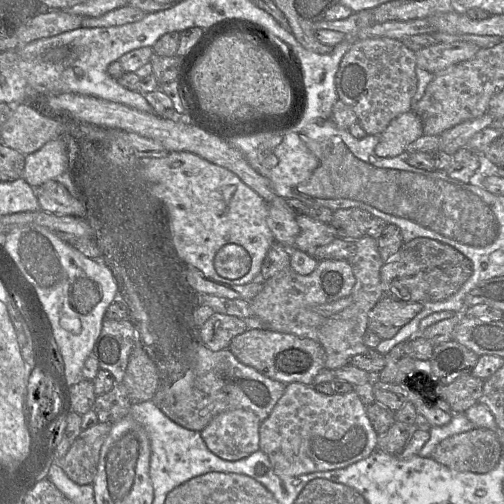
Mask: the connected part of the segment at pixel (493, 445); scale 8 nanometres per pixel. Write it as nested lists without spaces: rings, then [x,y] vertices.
[[[474,428],[442,440],[431,457],[455,471],[485,474],[497,467],[501,451],[495,432]]]

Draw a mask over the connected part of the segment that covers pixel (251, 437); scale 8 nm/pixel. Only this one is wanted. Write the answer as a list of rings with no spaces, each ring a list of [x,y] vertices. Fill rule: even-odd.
[[[234,409],[217,415],[200,434],[208,449],[216,456],[237,461],[260,450],[260,424],[254,412]]]

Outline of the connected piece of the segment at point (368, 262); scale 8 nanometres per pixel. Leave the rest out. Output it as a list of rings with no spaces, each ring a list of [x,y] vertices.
[[[365,235],[358,239],[355,254],[349,262],[355,276],[355,285],[350,294],[352,303],[343,311],[326,318],[318,333],[318,342],[325,353],[325,368],[329,370],[346,365],[352,357],[368,350],[363,343],[363,336],[368,329],[368,315],[383,297],[380,270],[384,262],[379,254],[376,238]]]

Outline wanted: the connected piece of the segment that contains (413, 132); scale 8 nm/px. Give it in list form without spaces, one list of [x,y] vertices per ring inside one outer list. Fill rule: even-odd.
[[[410,110],[396,117],[379,135],[375,153],[380,157],[405,155],[407,147],[423,135],[420,117]]]

